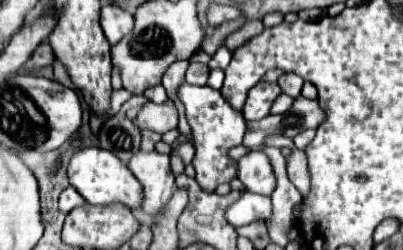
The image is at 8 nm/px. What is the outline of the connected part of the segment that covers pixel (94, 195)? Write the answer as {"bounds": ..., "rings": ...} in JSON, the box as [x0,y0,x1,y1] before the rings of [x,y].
{"bounds":[67,148,141,212],"rings":[[[81,148],[77,154],[73,154],[69,168],[67,168],[71,186],[89,202],[89,204],[101,204],[101,206],[109,206],[109,204],[123,204],[127,206],[131,212],[141,208],[141,184],[139,180],[131,174],[131,170],[109,150],[101,150],[101,148]]]}

